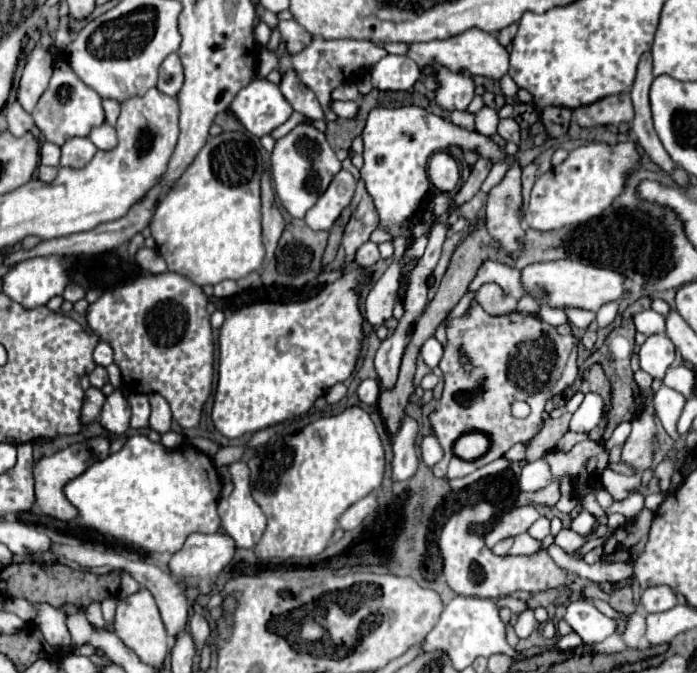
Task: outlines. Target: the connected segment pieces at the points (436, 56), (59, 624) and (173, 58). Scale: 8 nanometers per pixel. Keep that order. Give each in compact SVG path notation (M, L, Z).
M468 29L460 35L444 39L444 41L412 43L412 45L408 45L406 55L416 61L420 71L426 67L432 67L432 65L442 65L454 73L468 71L470 75L484 75L490 79L502 79L508 73L508 51L496 41L496 37L492 37L490 33L484 33L480 29Z
M34 603L36 627L54 647L70 647L70 631L66 631L66 613L48 603Z
M172 53L164 59L164 63L160 65L158 71L158 91L176 97L178 91L182 89L182 81L184 81L184 73L182 73L182 63L178 59L178 53Z

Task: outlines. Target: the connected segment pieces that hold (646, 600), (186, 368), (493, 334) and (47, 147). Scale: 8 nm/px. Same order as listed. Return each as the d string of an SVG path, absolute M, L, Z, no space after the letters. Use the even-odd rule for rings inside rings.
M658 585L658 587L648 587L642 593L640 605L646 613L660 613L660 611L668 611L670 607L676 605L676 595L666 587L666 585Z
M162 273L162 275L142 275L132 283L116 287L100 295L96 303L90 305L86 319L94 333L108 341L114 349L114 363L122 371L124 387L132 393L160 393L172 407L174 421L180 427L196 427L202 415L202 407L212 391L214 377L214 341L210 329L210 315L206 313L206 295L194 283L182 275Z
M472 303L468 307L468 311L460 317L452 317L446 325L446 349L444 349L444 357L440 361L440 369L444 373L444 391L442 397L436 405L436 409L430 413L430 423L434 429L434 435L444 451L444 457L434 465L434 475L436 477L446 477L446 467L448 467L448 477L466 477L470 473L474 473L478 467L489 464L504 455L512 445L516 443L530 443L530 439L534 439L534 435L538 435L538 431L542 429L542 413L544 413L544 405L546 401L558 393L558 381L566 371L570 353L576 349L576 339L572 335L558 335L556 329L552 325L548 325L546 321L534 317L534 315L522 315L522 313L510 313L510 315L500 315L500 317L492 317L488 315L480 305ZM464 347L470 361L474 363L472 371L466 371L460 361L456 359L458 349ZM516 357L516 367L512 367L512 359ZM514 399L524 399L530 403L532 413L526 419L514 419L510 413L510 405ZM468 431L482 431L490 437L492 445L488 453L476 459L476 461L464 461L460 457L454 455L454 443L460 435L468 433Z
M46 141L42 147L40 147L40 163L42 165L56 165L56 161L60 161L60 147Z

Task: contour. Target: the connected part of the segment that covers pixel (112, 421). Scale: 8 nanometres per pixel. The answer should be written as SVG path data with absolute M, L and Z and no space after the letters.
M114 389L102 407L100 413L100 423L110 431L110 433L124 433L130 423L130 405L128 397L124 395L122 389Z

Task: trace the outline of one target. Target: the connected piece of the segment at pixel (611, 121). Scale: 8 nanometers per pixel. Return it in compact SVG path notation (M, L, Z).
M628 93L608 95L604 99L598 99L596 103L574 109L572 113L578 125L582 127L618 125L618 123L630 123L634 119L634 109Z

